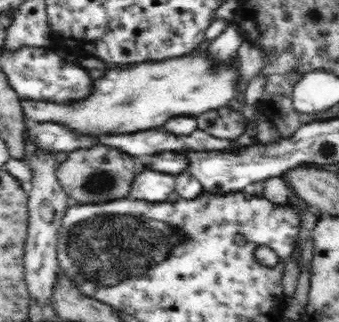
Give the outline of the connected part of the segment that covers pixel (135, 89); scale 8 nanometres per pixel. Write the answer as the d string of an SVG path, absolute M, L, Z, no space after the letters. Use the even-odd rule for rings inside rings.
M206 54L163 59L162 61L142 62L136 68L113 67L96 75L91 85L90 96L72 104L21 99L26 118L35 122L52 122L66 125L76 135L100 137L104 135L130 134L140 130L158 128L174 116L196 117L197 114L208 113L226 106L228 100L236 96L238 68L230 70L212 70Z

